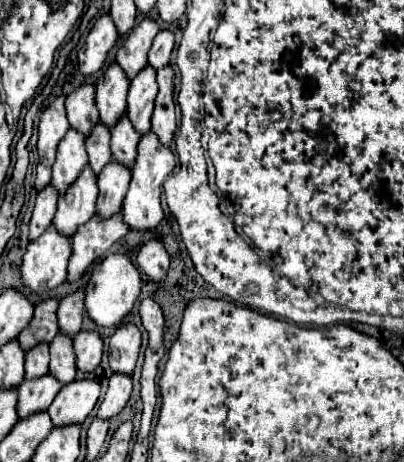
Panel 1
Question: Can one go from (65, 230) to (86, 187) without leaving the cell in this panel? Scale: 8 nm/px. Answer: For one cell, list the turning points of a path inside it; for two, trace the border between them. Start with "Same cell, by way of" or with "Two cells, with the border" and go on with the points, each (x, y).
Same cell, by way of (82, 213)

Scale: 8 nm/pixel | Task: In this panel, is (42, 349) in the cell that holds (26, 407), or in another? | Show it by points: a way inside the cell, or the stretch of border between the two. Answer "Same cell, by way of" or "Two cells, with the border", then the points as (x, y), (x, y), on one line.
Two cells, with the border (25, 380), (39, 379), (42, 378), (44, 375), (47, 375), (48, 373)

